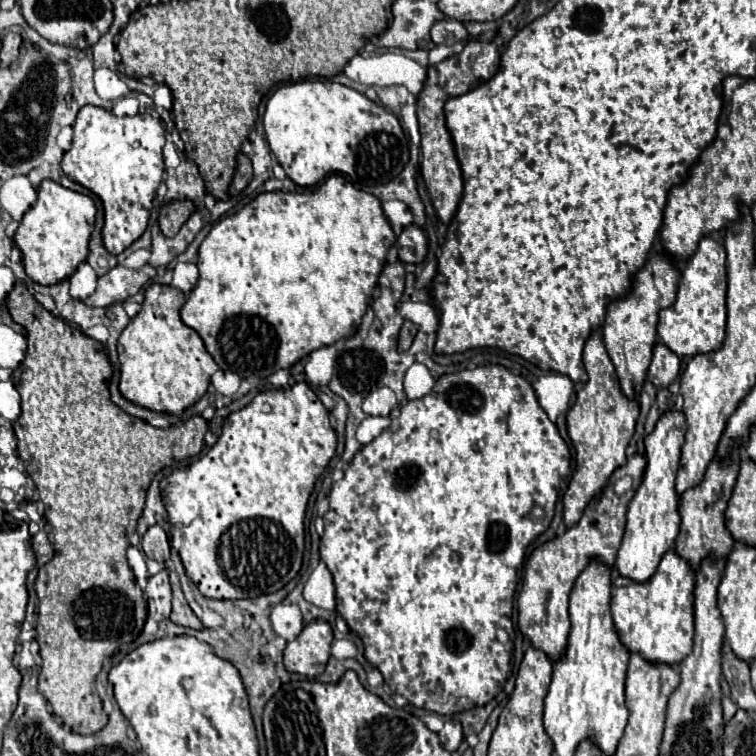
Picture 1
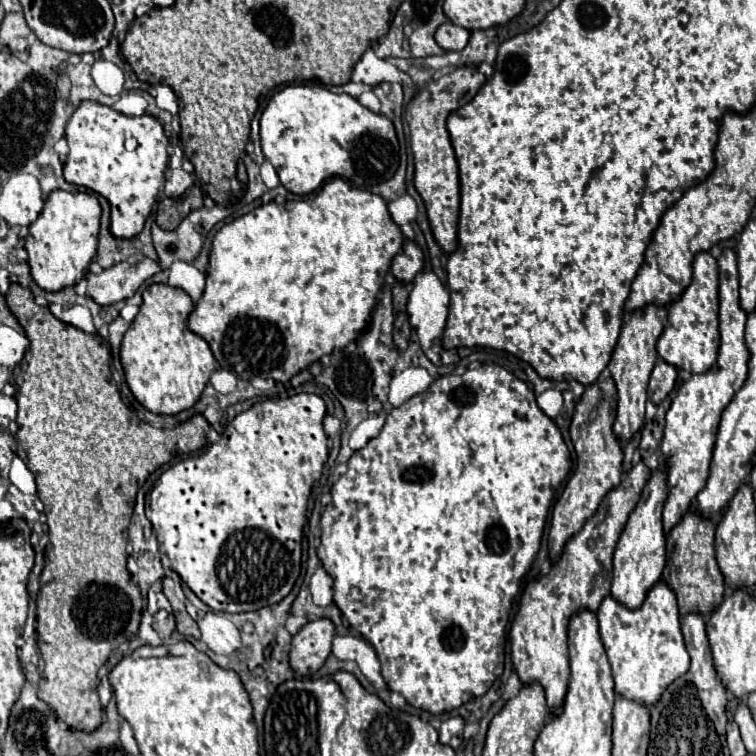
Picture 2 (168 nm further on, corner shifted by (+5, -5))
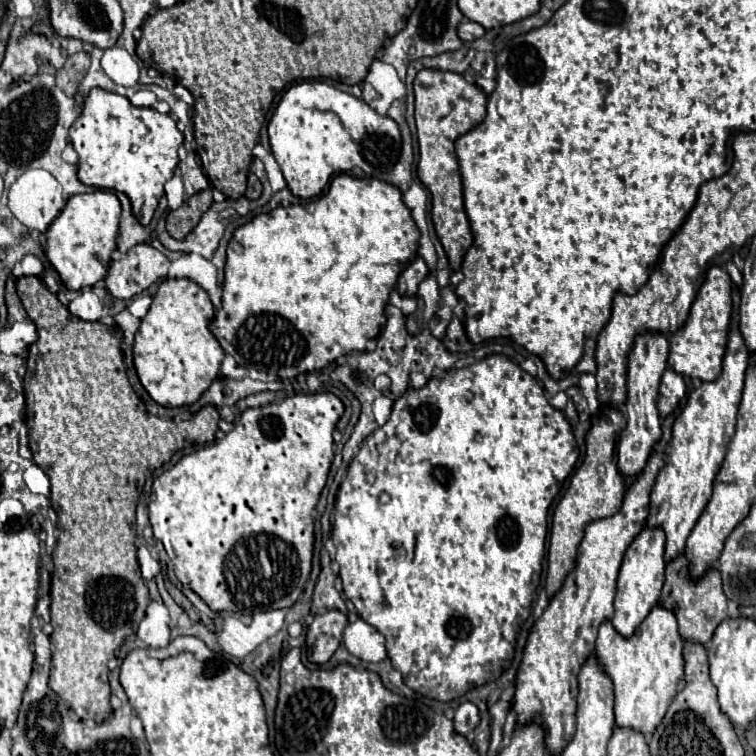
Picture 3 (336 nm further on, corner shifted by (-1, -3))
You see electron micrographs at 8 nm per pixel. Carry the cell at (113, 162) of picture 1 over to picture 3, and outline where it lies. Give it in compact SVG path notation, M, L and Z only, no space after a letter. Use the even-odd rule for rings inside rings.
M91 89L89 97L85 99L81 115L69 129L69 141L79 155L79 163L77 163L79 181L85 185L125 193L131 201L133 217L141 225L149 225L149 221L159 205L159 199L163 195L163 185L173 177L177 163L179 163L177 149L183 143L183 133L177 129L175 119L171 115L163 115L155 109L133 107L127 97L121 97L117 93L109 93L103 89Z

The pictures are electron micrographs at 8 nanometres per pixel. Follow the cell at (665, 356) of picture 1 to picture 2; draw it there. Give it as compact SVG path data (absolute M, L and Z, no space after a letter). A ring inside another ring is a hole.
M663 359L657 361L653 373L651 373L651 381L649 381L649 399L659 405L675 387L677 381L677 369L669 363L665 363Z

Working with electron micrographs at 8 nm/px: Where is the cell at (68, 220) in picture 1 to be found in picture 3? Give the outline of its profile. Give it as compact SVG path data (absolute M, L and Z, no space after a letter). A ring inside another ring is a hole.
M111 191L81 193L67 199L61 213L45 231L45 255L49 265L57 271L63 285L71 291L81 291L101 281L107 273L111 253L115 251L117 227L119 227L121 205Z

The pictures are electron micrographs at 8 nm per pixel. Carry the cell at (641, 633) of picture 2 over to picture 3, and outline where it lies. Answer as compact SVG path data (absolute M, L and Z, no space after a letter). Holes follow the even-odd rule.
M657 603L631 637L623 637L621 633L617 633L613 623L607 619L599 627L595 651L613 681L615 723L651 735L661 723L673 697L685 685L683 639L677 631L675 613L671 613L671 609L663 609Z

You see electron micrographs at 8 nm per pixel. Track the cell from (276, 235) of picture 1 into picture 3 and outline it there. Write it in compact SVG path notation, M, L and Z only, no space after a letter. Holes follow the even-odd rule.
M347 173L337 175L331 181L331 187L325 195L311 199L305 205L291 205L291 207L275 207L269 215L261 213L253 217L249 223L235 229L229 247L227 247L227 261L225 261L225 281L223 281L223 295L221 295L221 309L215 311L209 329L221 343L223 351L233 355L237 365L245 369L265 371L271 375L277 375L281 379L295 377L299 373L319 371L327 367L331 361L335 361L339 355L345 355L347 351L373 351L377 345L377 337L385 325L383 309L387 305L389 293L393 291L399 273L411 263L411 241L413 241L413 259L417 257L417 241L419 241L419 229L415 221L411 219L409 209L403 203L401 191L385 181L379 179L355 179Z

